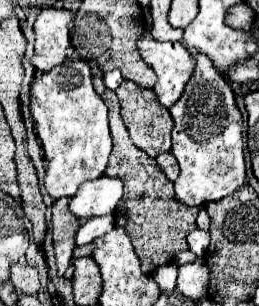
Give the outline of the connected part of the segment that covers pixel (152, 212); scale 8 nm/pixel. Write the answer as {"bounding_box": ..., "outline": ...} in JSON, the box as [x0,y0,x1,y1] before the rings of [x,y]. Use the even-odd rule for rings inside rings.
{"bounding_box":[87,60,203,274],"outline":[[[87,60],[87,64],[91,68],[93,86],[95,86],[97,94],[101,94],[101,98],[105,100],[105,104],[109,108],[113,152],[111,152],[111,158],[109,158],[105,174],[107,176],[117,176],[125,184],[121,204],[115,210],[115,220],[117,220],[117,224],[127,228],[127,234],[129,234],[129,238],[131,238],[131,242],[135,246],[135,254],[141,260],[141,268],[147,274],[153,274],[159,266],[171,264],[177,252],[189,250],[187,234],[197,228],[195,220],[197,220],[197,214],[199,214],[199,210],[203,206],[187,206],[187,204],[175,200],[175,196],[169,196],[169,194],[175,192],[173,182],[169,182],[169,178],[161,172],[161,168],[155,162],[155,158],[151,158],[145,152],[137,150],[135,144],[131,142],[127,126],[125,126],[123,118],[121,118],[121,108],[119,108],[117,94],[113,90],[109,90],[105,86],[105,82],[103,82],[103,68],[95,60]]]}

